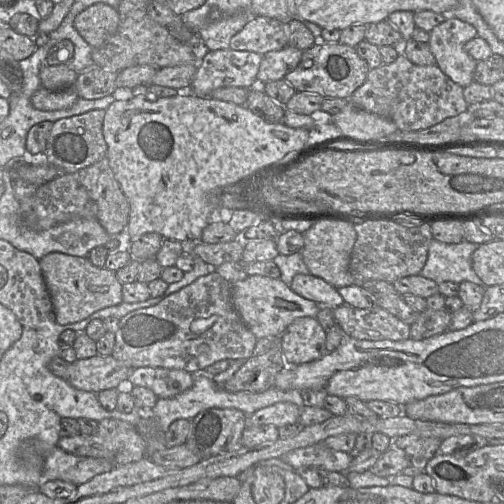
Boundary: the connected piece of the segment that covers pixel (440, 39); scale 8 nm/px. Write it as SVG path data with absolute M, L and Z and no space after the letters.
M446 17L429 34L428 44L439 69L463 88L471 84L478 62L465 51L464 45L477 36L475 27L455 17Z

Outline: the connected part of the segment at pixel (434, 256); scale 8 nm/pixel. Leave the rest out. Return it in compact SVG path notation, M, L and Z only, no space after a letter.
M433 239L428 257L419 275L435 281L460 284L469 281L484 286L472 268L472 255L478 248L475 243L462 240L456 244L446 244Z

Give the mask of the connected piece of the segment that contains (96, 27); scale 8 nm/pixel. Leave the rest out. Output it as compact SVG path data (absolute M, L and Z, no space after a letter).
M95 3L80 12L74 27L94 49L101 47L118 29L120 15L116 8L106 3Z

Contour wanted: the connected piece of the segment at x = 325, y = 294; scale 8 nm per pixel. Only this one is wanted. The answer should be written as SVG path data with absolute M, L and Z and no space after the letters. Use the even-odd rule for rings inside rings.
M297 274L289 288L299 296L311 300L321 307L334 309L344 304L337 288L325 280L311 274Z

